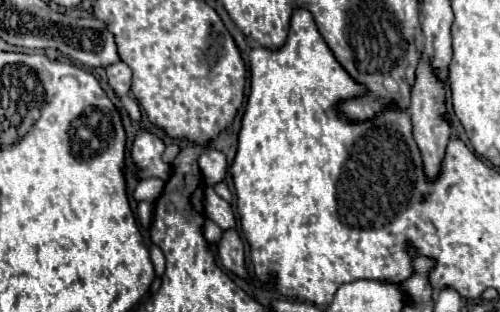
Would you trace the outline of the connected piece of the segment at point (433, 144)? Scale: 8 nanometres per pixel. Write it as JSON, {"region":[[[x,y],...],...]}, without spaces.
{"region":[[[422,59],[420,65],[418,65],[416,83],[414,83],[414,89],[412,89],[412,103],[408,107],[408,113],[410,113],[410,119],[412,119],[414,141],[420,147],[420,153],[422,153],[424,171],[430,179],[436,179],[440,175],[440,169],[442,169],[442,159],[444,159],[444,153],[446,153],[446,145],[452,137],[452,129],[442,119],[442,115],[446,113],[444,85],[438,85],[438,81],[434,81],[434,73],[430,73],[430,65],[426,65],[426,59]]]}

